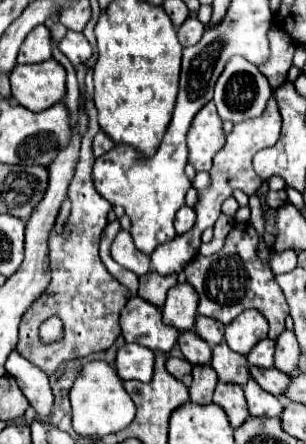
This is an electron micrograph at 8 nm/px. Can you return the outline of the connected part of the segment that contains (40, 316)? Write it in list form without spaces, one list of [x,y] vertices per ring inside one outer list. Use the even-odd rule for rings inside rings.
[[[79,69],[79,91],[83,97],[85,113],[87,113],[87,133],[83,135],[81,143],[81,157],[75,167],[75,177],[69,185],[69,201],[71,201],[71,215],[67,219],[67,225],[61,235],[51,233],[49,239],[49,257],[51,257],[51,271],[53,279],[45,291],[43,297],[39,297],[31,309],[25,313],[19,325],[19,343],[17,351],[33,361],[39,369],[43,369],[47,375],[51,375],[63,361],[71,361],[77,357],[87,357],[97,351],[109,349],[115,339],[121,335],[119,329],[119,313],[123,311],[129,291],[105,269],[105,265],[99,259],[99,241],[101,233],[107,225],[107,201],[97,193],[91,169],[93,169],[93,153],[91,153],[91,141],[99,131],[97,123],[97,109],[93,101],[89,99],[83,83],[85,69]],[[51,315],[57,315],[63,321],[63,339],[53,345],[41,345],[39,341],[39,325],[49,319]]]

